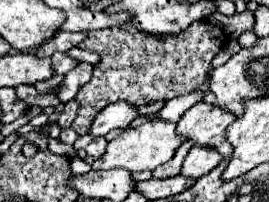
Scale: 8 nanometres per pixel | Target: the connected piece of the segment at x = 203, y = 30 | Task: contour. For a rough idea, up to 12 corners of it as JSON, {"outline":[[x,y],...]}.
{"outline":[[130,22],[90,32],[92,80],[72,128],[88,134],[118,100],[144,106],[196,90],[226,34],[178,36]]}

